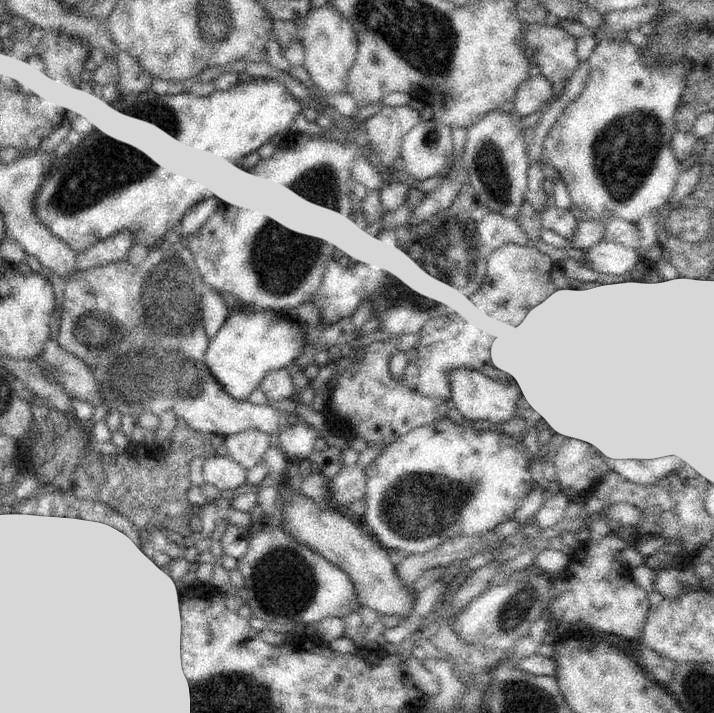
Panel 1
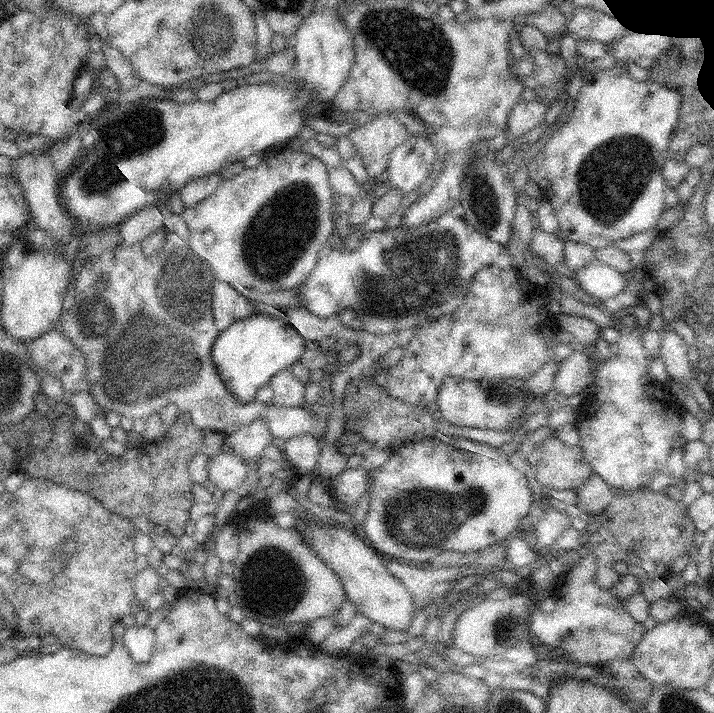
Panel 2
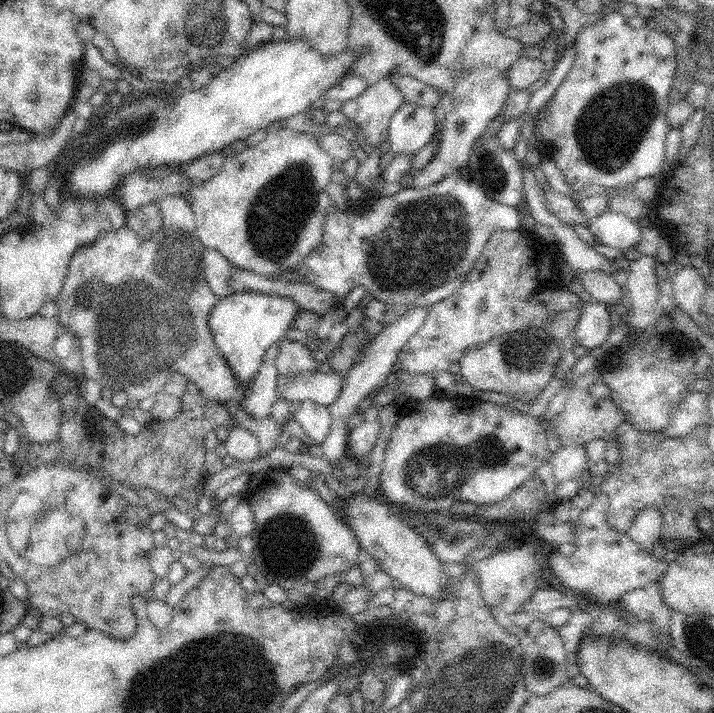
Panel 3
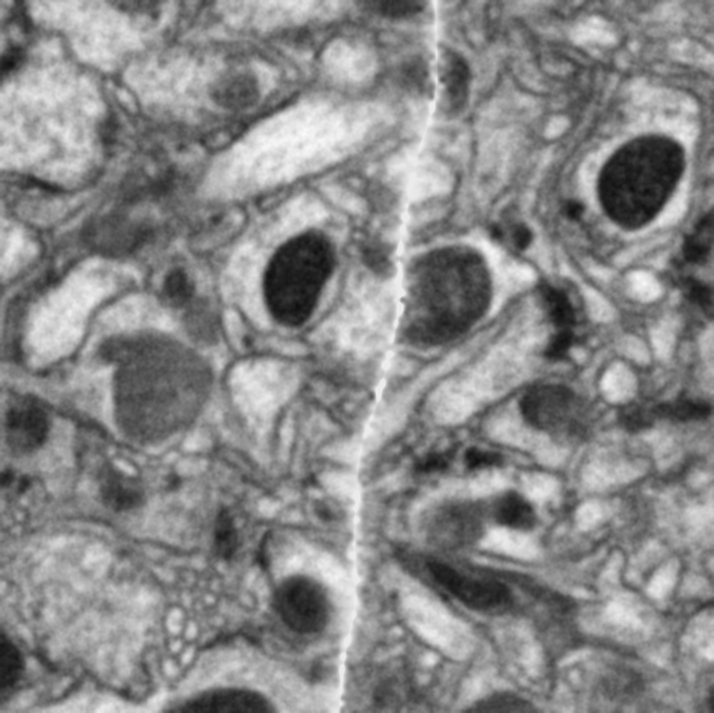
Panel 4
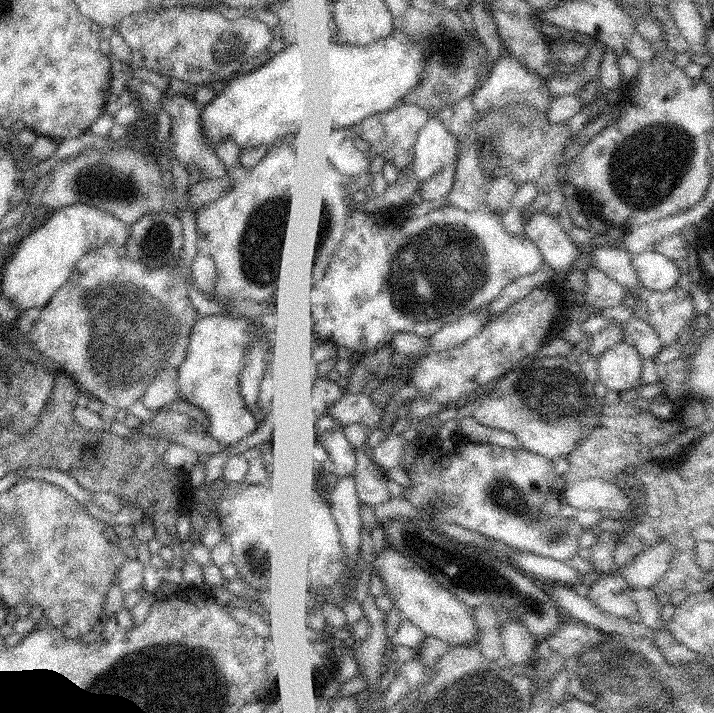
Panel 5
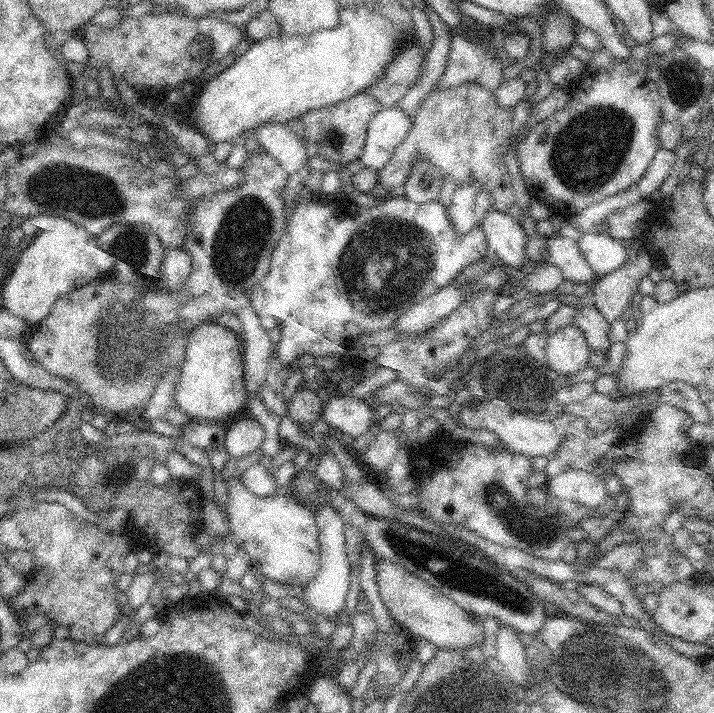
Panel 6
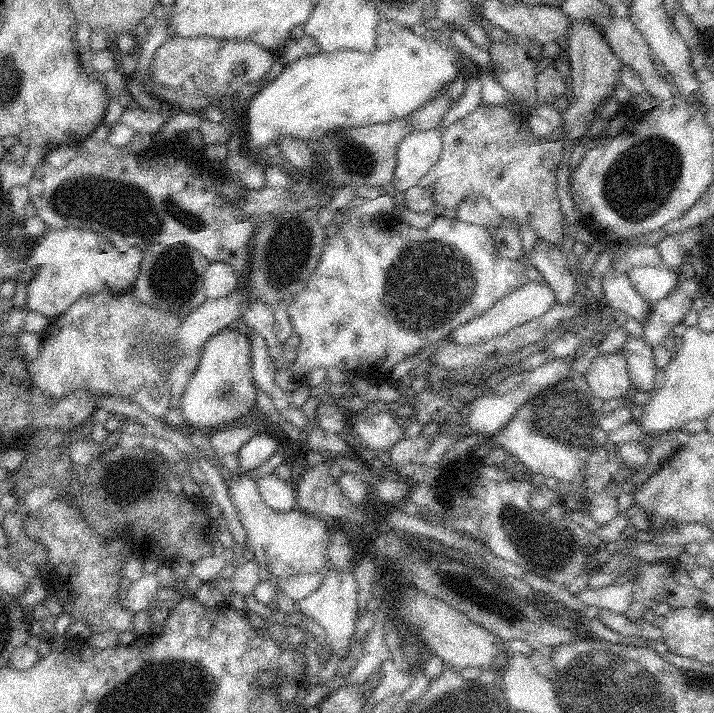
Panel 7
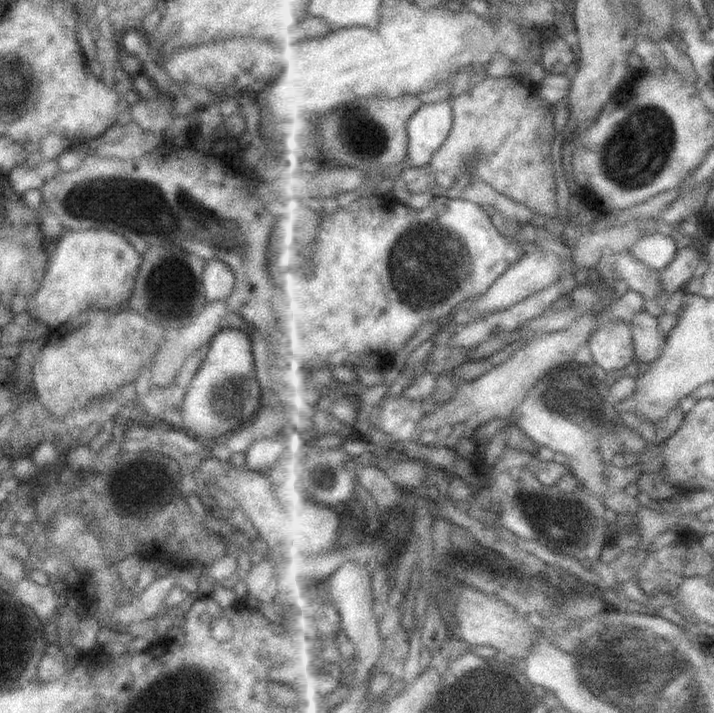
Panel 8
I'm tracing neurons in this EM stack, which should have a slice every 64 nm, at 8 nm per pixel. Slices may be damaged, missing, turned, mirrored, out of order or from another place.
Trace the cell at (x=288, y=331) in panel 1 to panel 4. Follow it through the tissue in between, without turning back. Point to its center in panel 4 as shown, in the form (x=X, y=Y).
(x=260, y=389)

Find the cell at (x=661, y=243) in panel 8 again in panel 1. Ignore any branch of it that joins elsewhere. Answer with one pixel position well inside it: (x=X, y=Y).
(x=607, y=258)

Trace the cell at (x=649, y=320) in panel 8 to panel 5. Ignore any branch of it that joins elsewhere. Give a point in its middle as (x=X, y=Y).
(x=637, y=331)

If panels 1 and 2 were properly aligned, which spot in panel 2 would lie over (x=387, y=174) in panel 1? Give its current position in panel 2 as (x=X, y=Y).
(x=371, y=189)

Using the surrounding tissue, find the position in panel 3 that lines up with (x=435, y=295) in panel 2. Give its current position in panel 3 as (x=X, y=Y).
(x=444, y=259)

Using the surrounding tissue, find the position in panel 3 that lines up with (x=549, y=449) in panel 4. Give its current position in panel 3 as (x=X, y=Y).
(x=531, y=393)

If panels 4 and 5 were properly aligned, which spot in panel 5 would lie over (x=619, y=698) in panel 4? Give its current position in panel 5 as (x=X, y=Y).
(x=602, y=683)

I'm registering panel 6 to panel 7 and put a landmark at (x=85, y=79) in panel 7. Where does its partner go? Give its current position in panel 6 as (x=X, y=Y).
(x=53, y=68)

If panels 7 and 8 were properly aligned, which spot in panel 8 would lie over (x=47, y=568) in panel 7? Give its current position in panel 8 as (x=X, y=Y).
(x=60, y=576)

